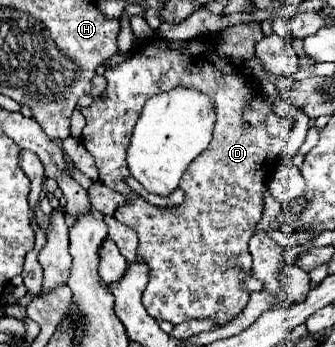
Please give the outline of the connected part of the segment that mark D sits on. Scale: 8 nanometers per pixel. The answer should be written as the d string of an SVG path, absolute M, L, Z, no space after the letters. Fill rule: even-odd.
M241 23L225 29L221 33L221 43L215 43L215 39L189 39L189 41L147 41L141 47L137 47L131 55L131 59L111 67L105 73L107 79L107 99L95 101L91 107L81 109L85 115L85 127L81 135L81 143L91 151L95 157L99 179L131 197L129 205L123 205L115 211L115 219L123 225L131 227L139 235L139 247L137 255L145 259L149 267L149 283L143 293L143 305L151 317L157 321L169 321L171 325L189 321L189 319L211 319L217 327L229 323L233 317L237 317L247 301L249 293L243 289L243 279L251 275L251 253L247 249L249 237L255 233L255 225L261 221L263 215L263 191L267 187L269 171L272 164L283 153L287 133L293 127L293 119L281 117L277 113L269 115L267 121L259 127L243 129L243 109L253 97L253 89L249 81L237 73L237 65L245 59L251 59L255 55L255 43L263 39L261 25L259 23ZM177 85L193 87L197 91L207 93L217 107L217 123L213 141L207 151L203 151L185 171L181 179L181 189L185 191L185 201L175 209L161 209L153 207L147 201L143 201L127 183L123 183L125 177L129 177L129 169L125 163L127 147L131 131L137 123L137 117L143 109L143 103L157 95L165 93Z

